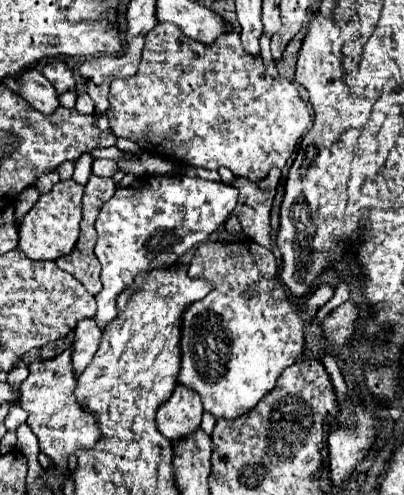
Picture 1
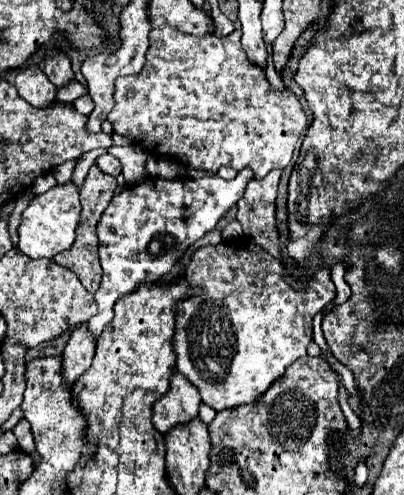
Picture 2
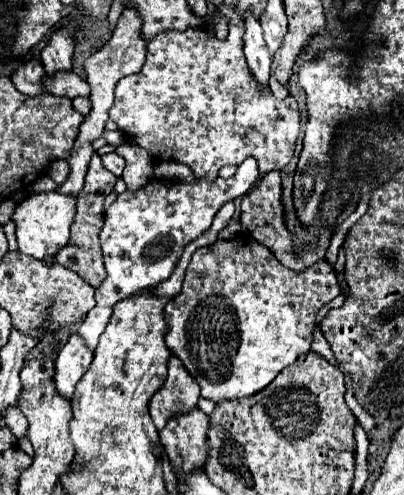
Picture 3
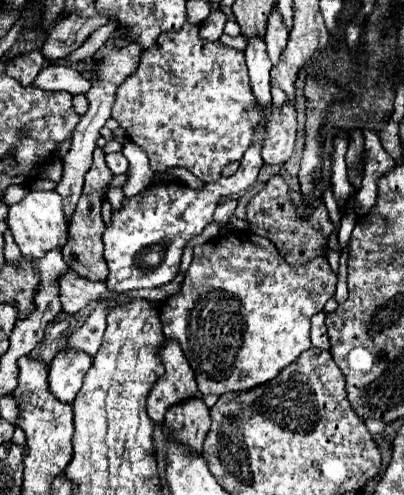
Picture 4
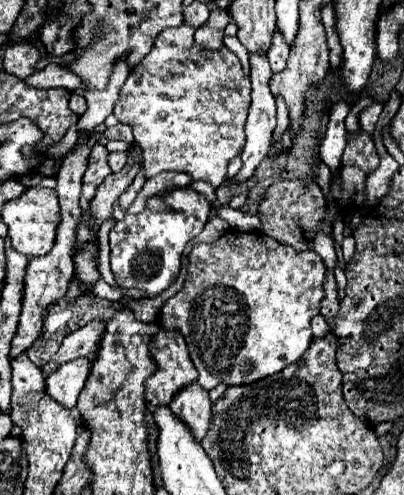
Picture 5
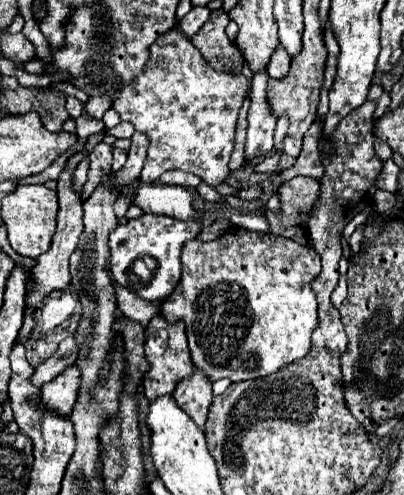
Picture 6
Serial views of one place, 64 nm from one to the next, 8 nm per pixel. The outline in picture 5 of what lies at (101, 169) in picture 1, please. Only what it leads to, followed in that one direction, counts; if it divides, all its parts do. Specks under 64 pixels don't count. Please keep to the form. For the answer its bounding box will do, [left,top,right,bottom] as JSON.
[108,152,128,172]

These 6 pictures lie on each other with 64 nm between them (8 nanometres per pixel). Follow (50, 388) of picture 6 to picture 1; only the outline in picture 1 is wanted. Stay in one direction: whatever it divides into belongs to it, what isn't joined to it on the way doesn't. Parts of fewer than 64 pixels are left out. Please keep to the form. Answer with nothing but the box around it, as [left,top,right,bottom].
[72,318,102,374]

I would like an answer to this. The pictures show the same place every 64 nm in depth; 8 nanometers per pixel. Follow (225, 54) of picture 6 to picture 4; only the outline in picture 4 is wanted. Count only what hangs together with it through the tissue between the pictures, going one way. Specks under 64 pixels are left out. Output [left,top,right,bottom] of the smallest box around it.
[200,10,226,40]

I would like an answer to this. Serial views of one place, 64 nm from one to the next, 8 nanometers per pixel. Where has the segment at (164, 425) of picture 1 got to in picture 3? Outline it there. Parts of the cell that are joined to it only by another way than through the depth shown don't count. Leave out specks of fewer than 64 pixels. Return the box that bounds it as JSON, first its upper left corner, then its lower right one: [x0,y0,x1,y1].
[150,356,200,428]

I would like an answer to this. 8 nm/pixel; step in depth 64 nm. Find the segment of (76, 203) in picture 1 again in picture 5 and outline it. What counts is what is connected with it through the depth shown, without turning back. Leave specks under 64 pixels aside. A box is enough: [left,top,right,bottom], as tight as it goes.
[2,188,60,256]

